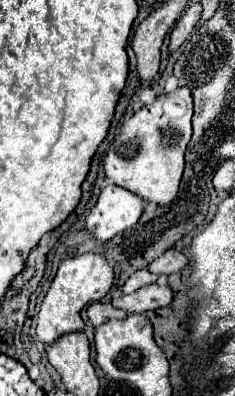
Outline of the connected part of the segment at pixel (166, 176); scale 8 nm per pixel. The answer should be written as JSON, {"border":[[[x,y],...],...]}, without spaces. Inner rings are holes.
{"border":[[[179,87],[173,93],[159,95],[151,105],[141,107],[133,117],[129,117],[115,143],[111,143],[105,159],[105,177],[139,195],[143,201],[155,205],[167,205],[177,197],[179,181],[183,173],[183,155],[191,139],[191,117],[193,117],[193,97],[191,89]]]}

